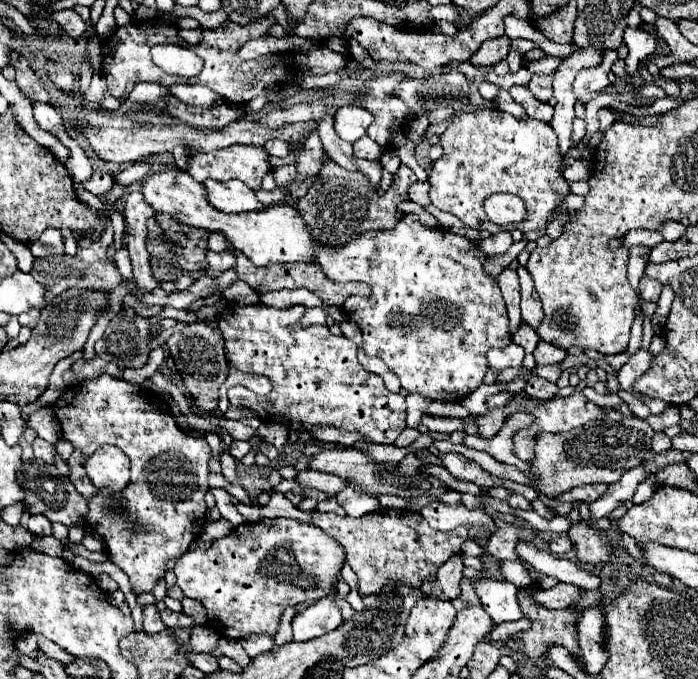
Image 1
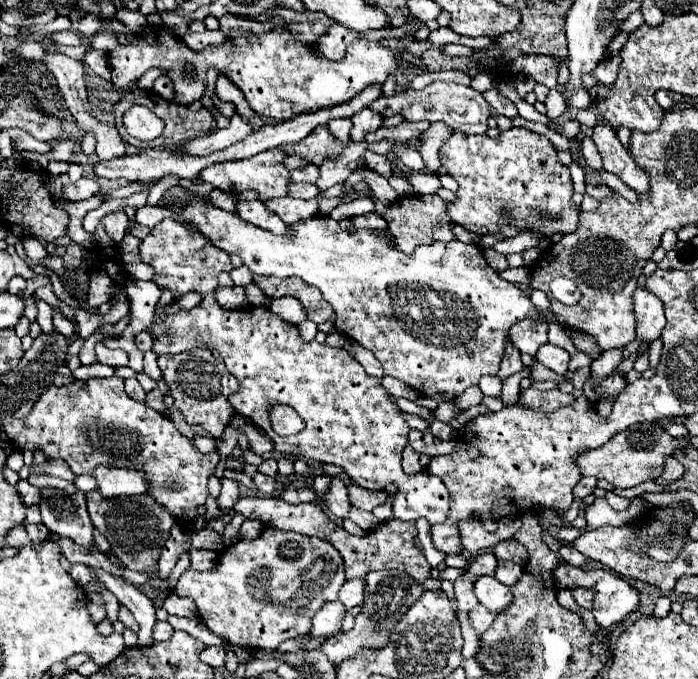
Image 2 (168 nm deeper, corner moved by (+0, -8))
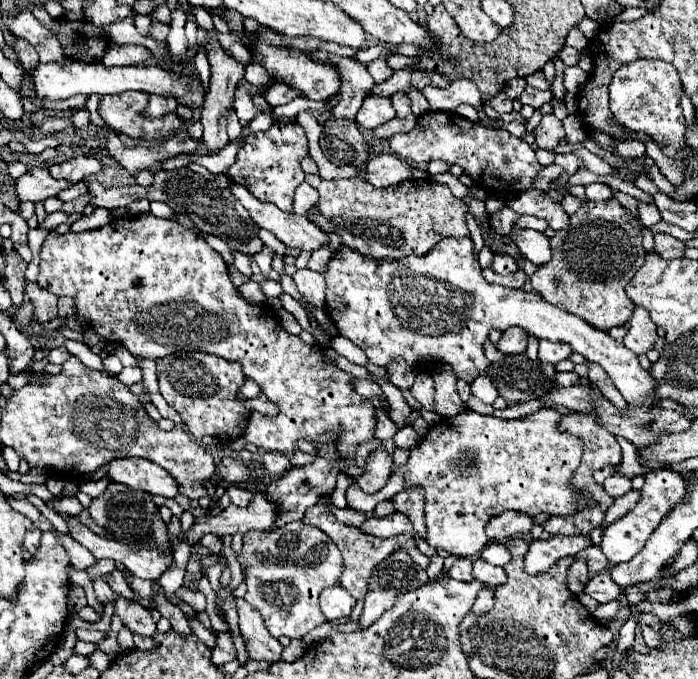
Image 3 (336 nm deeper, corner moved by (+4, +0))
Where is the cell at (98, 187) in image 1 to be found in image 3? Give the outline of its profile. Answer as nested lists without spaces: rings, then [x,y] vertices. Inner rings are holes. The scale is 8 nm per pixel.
[[[34,166],[16,180],[14,188],[16,188],[18,202],[38,202],[58,194],[60,190],[66,190],[68,182],[56,182],[50,178],[46,168]]]

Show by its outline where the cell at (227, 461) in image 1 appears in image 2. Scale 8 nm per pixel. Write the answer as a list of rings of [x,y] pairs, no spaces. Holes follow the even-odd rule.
[[[222,478],[222,490],[218,496],[218,506],[220,508],[232,508],[234,502],[238,500],[238,484],[230,478]]]

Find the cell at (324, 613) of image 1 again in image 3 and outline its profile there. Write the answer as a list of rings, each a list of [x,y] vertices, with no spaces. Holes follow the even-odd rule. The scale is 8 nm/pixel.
[[[334,584],[330,588],[324,588],[320,594],[320,608],[326,616],[326,620],[338,620],[346,618],[356,604],[356,598],[348,594],[340,584]]]

